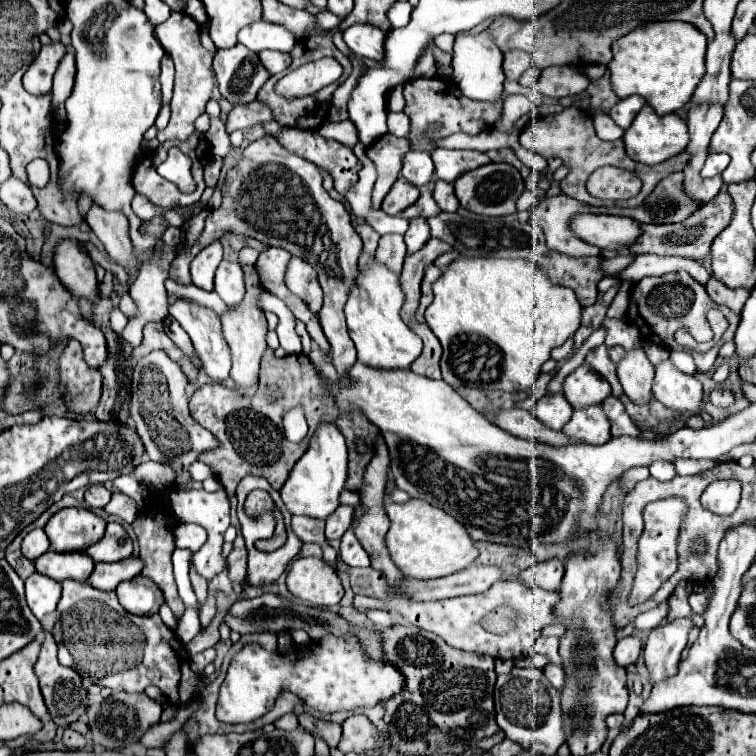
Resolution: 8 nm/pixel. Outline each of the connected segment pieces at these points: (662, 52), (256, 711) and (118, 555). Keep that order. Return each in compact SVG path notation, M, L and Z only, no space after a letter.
M662 21L648 27L638 27L632 33L612 43L614 59L608 63L612 91L624 99L628 95L640 95L658 115L668 115L684 107L700 79L704 77L708 41L694 25L684 21Z
M328 635L322 643L316 643L310 651L294 655L290 649L286 655L270 653L258 645L248 645L238 651L228 667L226 679L220 687L220 699L216 717L224 723L250 723L270 711L274 699L282 689L298 695L306 705L322 713L352 711L364 705L376 705L404 689L402 673L384 663L382 659L372 661L360 647L356 637L334 637Z
M108 523L104 537L90 545L86 549L86 553L98 563L114 563L114 561L122 561L126 557L132 555L132 539L128 537L128 533L124 531L124 527L120 523Z

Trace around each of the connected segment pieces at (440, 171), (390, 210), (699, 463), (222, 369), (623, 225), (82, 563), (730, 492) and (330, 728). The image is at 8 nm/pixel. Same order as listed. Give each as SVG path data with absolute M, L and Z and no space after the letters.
M434 149L432 161L436 167L438 179L452 183L462 173L488 165L490 157L486 153L468 151L468 149Z
M400 177L390 193L386 195L386 199L382 201L382 211L388 213L388 215L398 215L400 211L404 211L406 207L410 207L416 199L420 197L420 191L418 187L414 187L412 183L408 183L404 177Z
M674 459L672 465L676 467L678 475L696 475L696 473L706 471L706 469L712 469L716 465L716 461L708 461L708 459Z
M176 299L172 305L170 305L170 315L182 325L182 329L190 335L192 343L194 343L194 349L202 361L202 369L214 379L214 381L224 381L228 379L228 371L230 371L230 355L228 355L228 343L224 343L224 335L220 331L220 317L196 303L196 301L188 301L188 299Z
M580 213L570 219L570 229L586 243L600 249L622 251L640 235L640 223L628 217Z
M46 551L38 559L34 559L34 567L38 573L42 573L54 581L64 581L64 579L84 581L90 577L90 573L94 569L94 561L86 553Z
M714 481L702 493L702 505L716 515L732 515L740 503L738 481Z
M310 713L298 715L298 721L300 721L302 729L310 731L316 737L322 737L328 743L328 747L336 747L338 745L340 735L342 735L342 727L338 723L324 721L324 719L314 719Z

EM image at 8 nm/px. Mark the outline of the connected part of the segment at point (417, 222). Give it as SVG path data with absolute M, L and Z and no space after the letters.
M424 217L410 219L410 227L408 227L406 235L404 235L404 241L406 241L408 253L418 251L428 239L430 239L430 227L428 227L426 219L424 219Z

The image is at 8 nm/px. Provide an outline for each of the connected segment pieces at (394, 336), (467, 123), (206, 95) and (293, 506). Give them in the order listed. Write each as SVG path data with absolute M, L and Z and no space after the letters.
M372 259L364 269L358 269L344 311L360 363L376 369L406 369L422 353L420 337L414 335L400 317L402 305L404 291L400 287L400 277L394 271L388 271L388 267L376 263L376 259Z
M440 77L432 79L410 79L404 85L404 99L406 107L404 113L410 117L412 123L412 135L410 145L412 149L432 149L432 145L426 145L430 137L426 135L426 129L444 129L444 137L454 133L468 133L478 135L482 131L490 131L502 117L502 99L498 101L474 101L464 95L460 95L460 89L452 81L444 81Z
M172 11L172 15L156 25L154 29L160 45L164 51L172 57L176 65L176 79L174 79L174 97L172 97L172 117L166 129L158 131L158 141L168 141L168 139L188 139L188 135L194 131L194 121L204 113L204 107L208 99L212 97L212 85L214 85L214 75L212 75L212 55L200 45L198 33L200 27L198 23L188 17L182 11Z
M322 423L310 439L308 451L300 457L288 475L288 481L280 489L280 497L292 515L304 515L314 519L326 519L340 505L340 493L348 473L348 451L342 433L328 423Z

